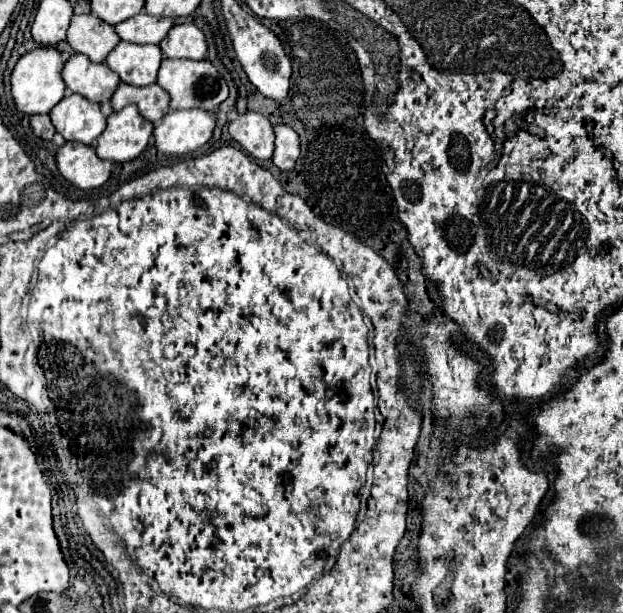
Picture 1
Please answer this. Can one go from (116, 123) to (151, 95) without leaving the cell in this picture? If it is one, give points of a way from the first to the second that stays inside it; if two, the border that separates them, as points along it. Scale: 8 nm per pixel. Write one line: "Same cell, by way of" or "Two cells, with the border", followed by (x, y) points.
Two cells, with the border (114, 111), (122, 110), (128, 105), (134, 105), (134, 107), (138, 108), (139, 114), (154, 125)

